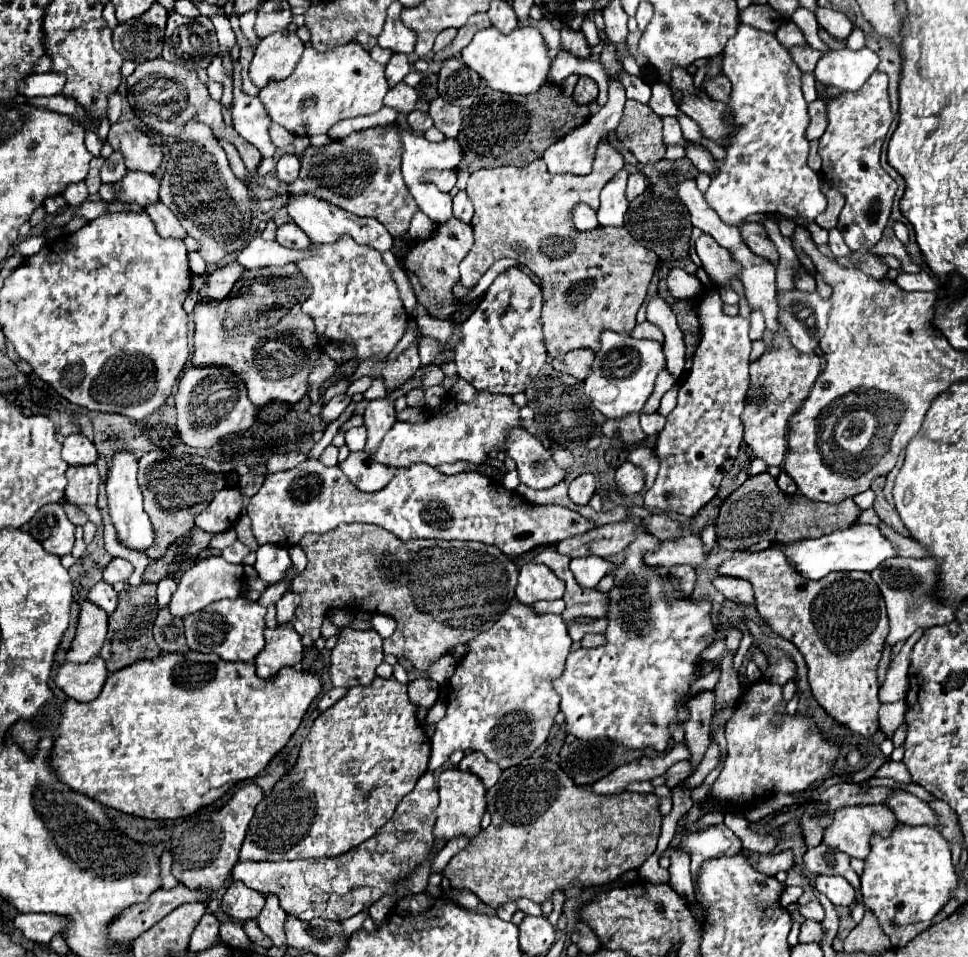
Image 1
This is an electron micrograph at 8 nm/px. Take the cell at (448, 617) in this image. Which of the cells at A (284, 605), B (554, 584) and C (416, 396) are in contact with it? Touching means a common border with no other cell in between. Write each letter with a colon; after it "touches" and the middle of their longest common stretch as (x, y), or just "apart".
A: touches (299, 602)
B: touches (516, 585)
C: apart

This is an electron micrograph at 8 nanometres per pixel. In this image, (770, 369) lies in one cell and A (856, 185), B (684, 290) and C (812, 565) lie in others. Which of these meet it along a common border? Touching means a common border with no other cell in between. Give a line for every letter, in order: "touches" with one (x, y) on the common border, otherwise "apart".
A: apart
B: apart
C: apart

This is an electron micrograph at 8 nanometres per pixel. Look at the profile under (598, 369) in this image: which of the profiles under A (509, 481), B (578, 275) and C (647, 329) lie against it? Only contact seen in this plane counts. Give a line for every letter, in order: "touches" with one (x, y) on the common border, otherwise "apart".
A: apart
B: touches (611, 331)
C: touches (646, 338)

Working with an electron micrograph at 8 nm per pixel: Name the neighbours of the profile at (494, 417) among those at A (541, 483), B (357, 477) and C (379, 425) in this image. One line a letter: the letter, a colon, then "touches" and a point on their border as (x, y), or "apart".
A: touches (508, 437)
B: touches (382, 463)
C: touches (383, 438)

